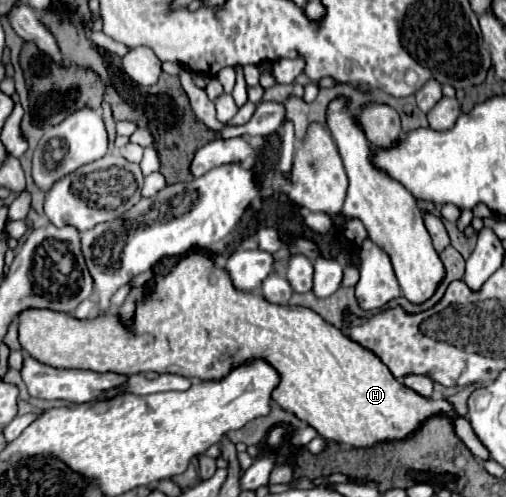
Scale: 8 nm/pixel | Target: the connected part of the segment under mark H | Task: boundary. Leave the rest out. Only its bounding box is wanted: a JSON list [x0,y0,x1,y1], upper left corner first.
[19,254,489,460]

